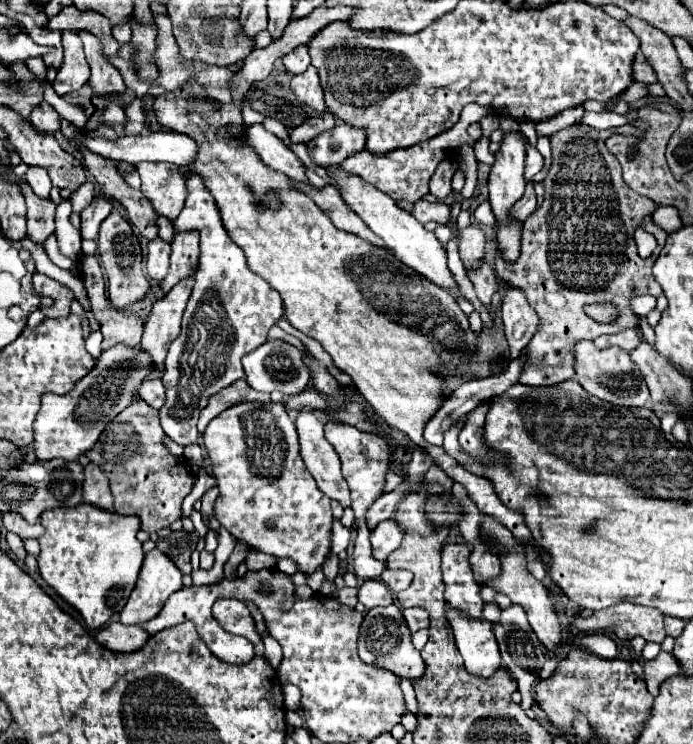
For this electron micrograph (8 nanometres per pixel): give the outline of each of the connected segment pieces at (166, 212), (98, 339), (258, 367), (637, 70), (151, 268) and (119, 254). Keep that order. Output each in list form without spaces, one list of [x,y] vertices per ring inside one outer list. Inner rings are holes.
[[[138,163],[136,171],[140,173],[140,179],[142,179],[140,189],[142,189],[144,197],[152,203],[154,211],[160,217],[174,221],[180,215],[184,201],[186,201],[186,183],[184,183],[178,167],[170,167],[170,163]]]
[[[100,330],[91,333],[85,340],[86,350],[95,358],[98,359],[102,354],[101,343],[103,340]]]
[[[282,339],[266,341],[256,351],[250,351],[250,355],[244,355],[242,367],[246,373],[248,385],[252,389],[264,391],[264,393],[280,391],[284,395],[296,395],[296,393],[302,393],[310,385],[310,379],[312,379],[310,367],[304,365],[304,361],[302,361],[302,351],[298,351],[294,345],[290,345]]]
[[[638,51],[636,59],[634,59],[634,79],[642,81],[642,83],[656,83],[656,73],[654,69],[648,65],[646,57],[642,55],[642,51]]]
[[[158,237],[148,243],[148,261],[146,261],[148,277],[160,283],[166,277],[168,267],[170,267],[170,245]]]
[[[112,211],[108,219],[102,221],[100,233],[98,233],[98,251],[100,251],[98,255],[100,263],[108,275],[108,283],[110,283],[108,291],[114,307],[122,309],[126,305],[132,305],[150,291],[148,279],[144,277],[144,271],[142,271],[142,251],[140,251],[138,239],[132,233],[132,225],[118,211]]]

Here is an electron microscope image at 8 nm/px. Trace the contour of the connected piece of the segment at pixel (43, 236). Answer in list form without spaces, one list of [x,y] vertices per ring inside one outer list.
[[[26,191],[24,199],[28,205],[28,237],[30,241],[44,245],[44,241],[54,233],[56,205],[50,199],[40,199],[34,191]]]

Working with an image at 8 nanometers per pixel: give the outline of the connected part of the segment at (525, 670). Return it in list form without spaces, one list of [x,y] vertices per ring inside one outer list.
[[[512,603],[510,607],[500,609],[500,619],[496,623],[492,623],[492,631],[494,631],[498,647],[500,647],[502,665],[516,677],[518,691],[526,697],[532,691],[532,685],[538,681],[540,669],[546,663],[546,655],[542,651],[542,643],[538,643],[538,639],[534,639],[534,631],[530,631],[526,611],[522,609],[522,605]]]

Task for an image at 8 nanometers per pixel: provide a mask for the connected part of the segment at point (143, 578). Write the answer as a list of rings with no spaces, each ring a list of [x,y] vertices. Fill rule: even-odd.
[[[152,549],[150,553],[144,555],[144,563],[142,563],[136,587],[120,613],[120,621],[124,625],[140,625],[144,621],[154,619],[154,615],[158,615],[158,611],[164,607],[166,599],[178,589],[182,589],[182,571],[162,551]]]

